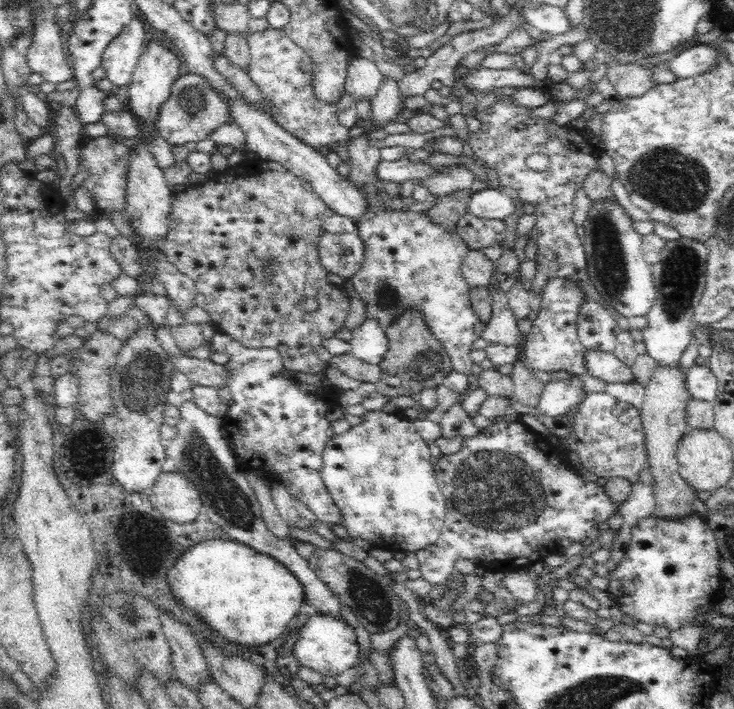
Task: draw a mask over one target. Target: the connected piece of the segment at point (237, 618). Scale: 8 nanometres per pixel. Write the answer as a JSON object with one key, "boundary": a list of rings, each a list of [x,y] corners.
{"boundary":[[[212,539],[192,546],[168,570],[173,596],[189,608],[216,636],[254,649],[278,638],[294,623],[304,589],[292,572],[270,556],[229,539]]]}

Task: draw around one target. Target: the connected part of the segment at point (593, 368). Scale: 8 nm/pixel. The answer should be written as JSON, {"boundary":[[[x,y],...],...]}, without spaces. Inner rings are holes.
{"boundary":[[[586,350],[584,363],[586,363],[586,373],[605,383],[630,384],[636,382],[631,366],[624,364],[612,352]]]}

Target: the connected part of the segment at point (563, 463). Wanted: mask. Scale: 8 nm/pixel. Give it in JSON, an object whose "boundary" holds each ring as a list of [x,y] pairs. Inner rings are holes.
{"boundary":[[[502,416],[492,419],[490,426],[480,429],[480,434],[463,440],[458,452],[448,455],[442,454],[438,459],[432,458],[438,487],[440,487],[446,499],[446,518],[439,540],[433,546],[428,546],[428,549],[416,553],[418,568],[422,572],[422,578],[435,587],[430,594],[426,596],[427,600],[432,602],[435,599],[442,598],[445,595],[443,593],[447,590],[447,585],[456,587],[461,593],[464,592],[464,575],[455,569],[455,561],[458,560],[458,558],[476,561],[482,567],[493,572],[508,573],[514,570],[529,568],[529,566],[533,565],[535,562],[559,552],[561,550],[559,543],[563,538],[567,538],[573,542],[587,542],[589,530],[595,528],[600,523],[607,522],[608,518],[617,511],[617,506],[614,505],[612,499],[606,494],[604,486],[598,485],[596,481],[586,481],[578,475],[577,471],[572,472],[572,469],[570,470],[568,457],[560,458],[560,456],[554,456],[554,458],[549,458],[548,456],[550,456],[550,454],[544,454],[544,450],[548,452],[548,448],[544,446],[548,446],[549,442],[550,439],[546,439],[544,436],[532,431],[520,420],[507,422],[503,420]]]}

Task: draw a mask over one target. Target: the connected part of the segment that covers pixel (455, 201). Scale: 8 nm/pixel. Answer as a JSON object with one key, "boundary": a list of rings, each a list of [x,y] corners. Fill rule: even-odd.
{"boundary":[[[458,190],[454,194],[434,197],[436,203],[427,210],[432,224],[445,226],[447,230],[457,230],[458,220],[469,211],[468,200],[474,194],[471,190]]]}

